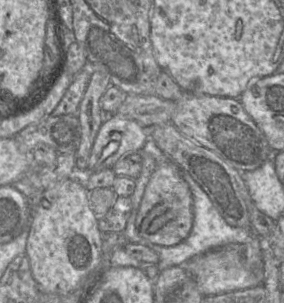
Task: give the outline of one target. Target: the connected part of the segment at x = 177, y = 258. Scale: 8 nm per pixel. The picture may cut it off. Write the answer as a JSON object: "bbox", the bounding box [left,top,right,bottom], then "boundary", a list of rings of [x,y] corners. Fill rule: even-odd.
{"bbox":[124,171,251,283],"boundary":[[[181,171],[181,175],[188,183],[193,199],[193,225],[186,239],[175,246],[160,246],[152,243],[138,233],[136,229],[137,213],[131,213],[131,219],[127,222],[128,226],[126,226],[124,230],[125,237],[129,242],[147,246],[158,254],[159,261],[157,265],[147,265],[145,269],[142,270],[153,283],[157,279],[159,271],[173,266],[182,266],[198,255],[223,247],[227,244],[243,244],[247,242],[251,234],[251,230],[229,225],[216,209],[209,196],[191,175],[186,171]]]}

